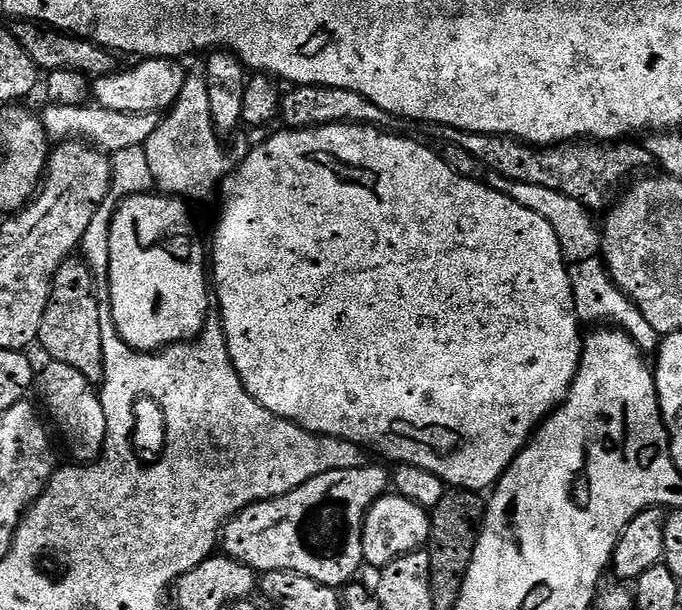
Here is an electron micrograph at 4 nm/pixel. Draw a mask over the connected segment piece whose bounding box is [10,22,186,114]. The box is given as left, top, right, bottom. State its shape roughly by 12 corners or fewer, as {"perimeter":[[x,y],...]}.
{"perimeter":[[35,22],[10,31],[41,73],[104,76],[106,110],[167,113],[182,94],[183,63],[144,58],[116,72],[92,40]]}

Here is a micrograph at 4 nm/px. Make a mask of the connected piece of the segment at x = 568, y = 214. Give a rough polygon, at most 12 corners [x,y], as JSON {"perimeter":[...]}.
{"perimeter":[[497,179],[514,202],[554,226],[581,323],[626,331],[641,351],[658,333],[617,287],[602,232],[558,190]]}

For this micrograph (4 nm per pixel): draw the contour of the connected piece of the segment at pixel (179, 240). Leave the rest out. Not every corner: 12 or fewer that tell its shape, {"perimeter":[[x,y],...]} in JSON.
{"perimeter":[[183,199],[120,201],[106,265],[118,331],[188,342],[210,316]]}

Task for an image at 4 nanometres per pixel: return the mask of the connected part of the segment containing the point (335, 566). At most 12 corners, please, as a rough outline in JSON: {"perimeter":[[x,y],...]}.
{"perimeter":[[375,462],[330,470],[224,525],[258,574],[337,590],[365,567],[364,519],[390,488]]}

